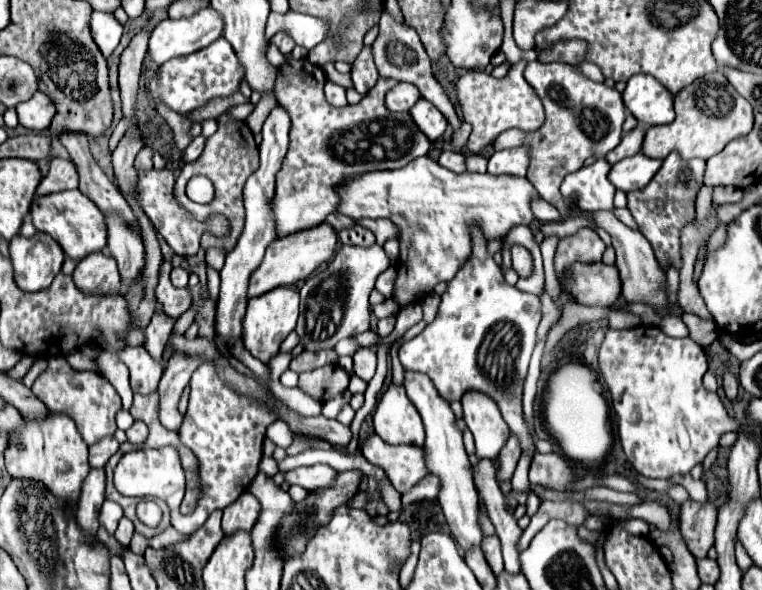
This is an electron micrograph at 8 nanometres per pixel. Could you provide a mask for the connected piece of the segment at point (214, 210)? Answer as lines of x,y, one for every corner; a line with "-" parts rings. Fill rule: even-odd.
218,116
218,130
214,136
210,136
206,140
206,148
202,152
202,156
196,162
184,164
184,168
180,170
180,176
176,178
174,184
174,198
178,200
178,204
194,218
194,220
206,220
208,214
224,214
230,222
230,234
226,238
214,238
212,234
204,234
200,240
200,246
204,250
208,248
220,248
224,252
230,252
236,246
236,240
242,234
242,226
244,226
244,204
242,204
242,190
244,184
248,180
248,176
252,176
258,170
260,158
258,158
258,146
254,142
254,136
250,132
250,128
240,122
240,120
232,120
228,116
-
192,176
206,176
212,180
214,188
216,188
216,196
210,204
196,204
192,200
188,200
186,196
186,184

